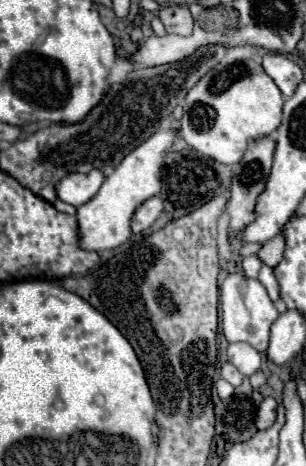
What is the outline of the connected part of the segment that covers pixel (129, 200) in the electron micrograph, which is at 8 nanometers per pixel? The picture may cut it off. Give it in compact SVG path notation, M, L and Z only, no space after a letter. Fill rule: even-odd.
M172 131L154 133L140 147L136 147L136 151L130 151L112 171L112 175L104 179L100 191L78 209L76 221L80 249L100 253L104 249L114 249L122 245L130 237L130 219L134 215L134 209L146 199L160 193L160 171L164 167L164 153L174 143L174 137L176 135Z

